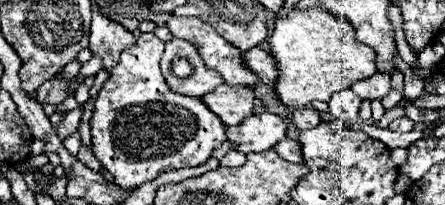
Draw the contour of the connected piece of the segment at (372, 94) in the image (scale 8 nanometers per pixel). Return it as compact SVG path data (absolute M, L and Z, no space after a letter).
M376 73L360 83L352 85L352 91L362 99L362 101L376 101L384 99L390 93L390 75Z

